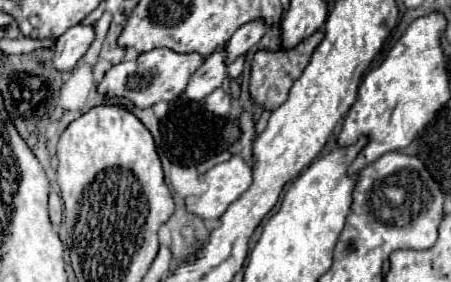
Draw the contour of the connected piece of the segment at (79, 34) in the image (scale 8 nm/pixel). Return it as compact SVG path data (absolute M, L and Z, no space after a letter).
M90 25L70 27L56 43L52 67L60 73L72 71L92 41L94 41L94 29Z

